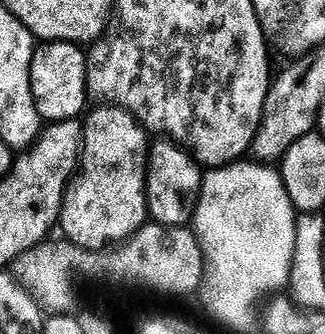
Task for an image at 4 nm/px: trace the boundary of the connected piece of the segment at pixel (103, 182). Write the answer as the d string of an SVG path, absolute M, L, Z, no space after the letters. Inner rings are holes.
M118 107L92 108L82 127L77 172L67 196L63 198L59 225L63 229L62 236L77 247L103 251L126 242L148 220L149 137L132 113Z

